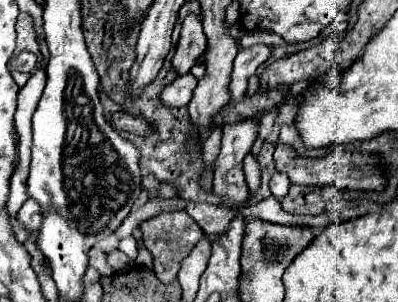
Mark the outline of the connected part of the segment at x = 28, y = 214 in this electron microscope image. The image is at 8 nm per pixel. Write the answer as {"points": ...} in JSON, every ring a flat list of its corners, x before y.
{"points":[[28,199,22,205,22,209,18,211,18,221,26,229,38,229,42,225,42,211,38,211,38,203,34,203,34,199]]}

